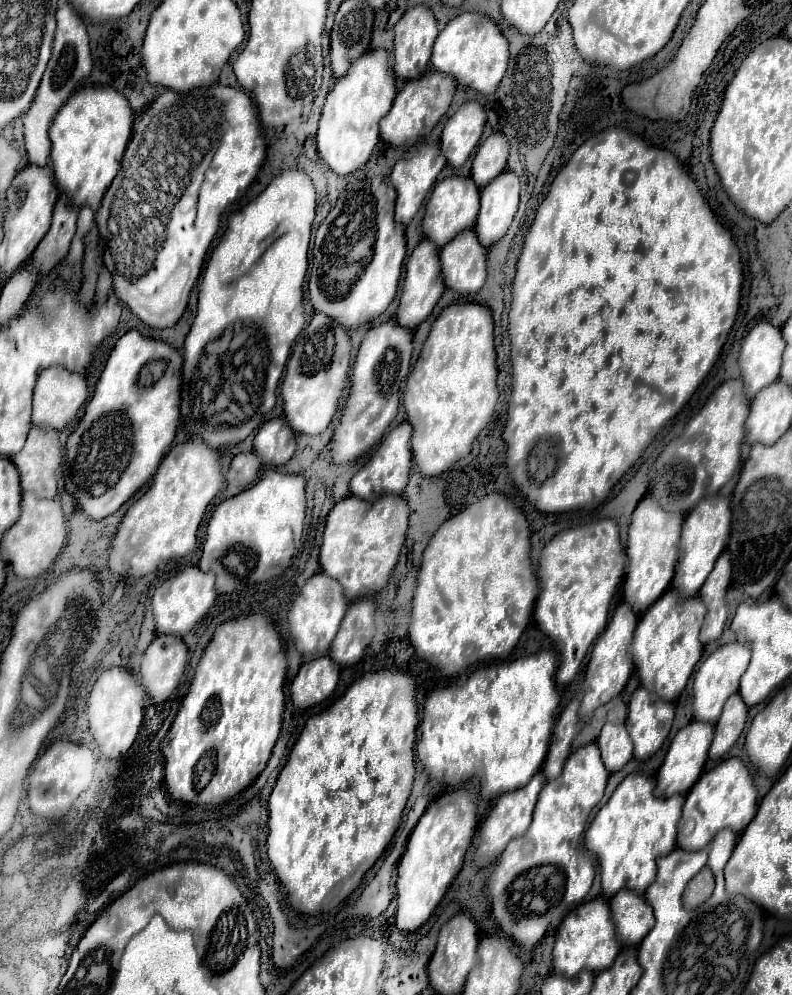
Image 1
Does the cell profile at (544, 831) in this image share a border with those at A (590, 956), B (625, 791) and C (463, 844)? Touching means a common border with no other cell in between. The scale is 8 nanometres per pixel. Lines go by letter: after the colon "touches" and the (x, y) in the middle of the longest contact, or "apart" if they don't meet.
A: touches (569, 911)
B: touches (585, 848)
C: apart

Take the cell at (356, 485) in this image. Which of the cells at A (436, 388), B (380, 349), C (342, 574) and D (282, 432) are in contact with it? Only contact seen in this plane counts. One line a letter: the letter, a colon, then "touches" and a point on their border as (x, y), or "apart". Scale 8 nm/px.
A: touches (410, 445)
B: touches (379, 440)
C: touches (376, 497)
D: apart

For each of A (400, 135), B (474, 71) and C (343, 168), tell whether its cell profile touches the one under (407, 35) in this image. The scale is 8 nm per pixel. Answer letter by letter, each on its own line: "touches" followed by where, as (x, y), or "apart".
A: touches (418, 77)
B: touches (431, 49)
C: touches (391, 67)

